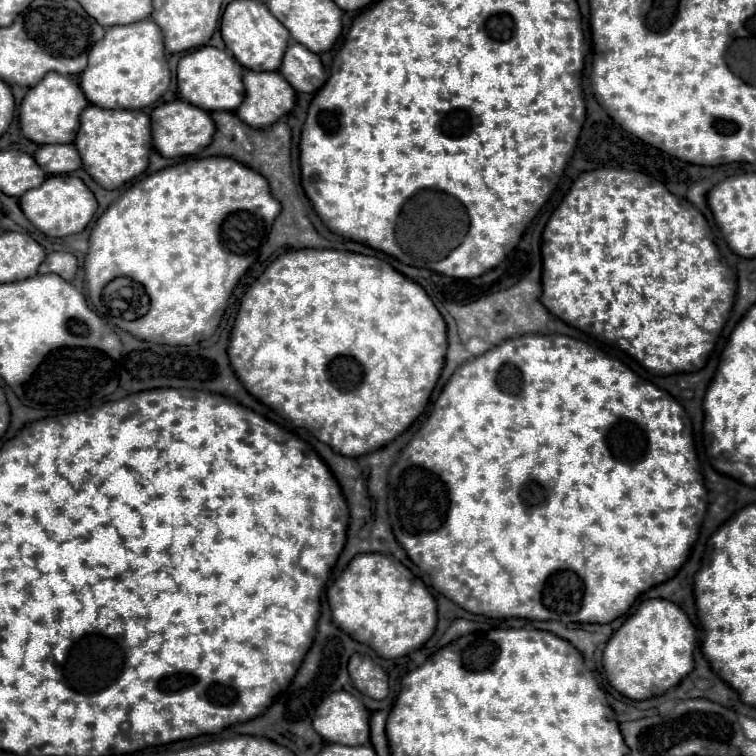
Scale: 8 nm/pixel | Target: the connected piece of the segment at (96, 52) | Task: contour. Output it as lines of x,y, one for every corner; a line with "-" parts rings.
155,21
109,27
105,37
91,47
89,65
81,73
81,89
89,103
103,109
145,109
169,89
171,73
163,57
163,35

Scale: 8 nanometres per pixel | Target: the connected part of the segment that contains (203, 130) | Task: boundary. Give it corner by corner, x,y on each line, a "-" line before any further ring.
181,99
155,107
151,111
151,129
153,129
153,145
163,157
197,155
211,143
211,137
215,133
215,125
209,113

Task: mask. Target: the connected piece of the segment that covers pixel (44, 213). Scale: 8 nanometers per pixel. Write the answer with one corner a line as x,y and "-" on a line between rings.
75,175
47,177
41,187
27,191
19,199
19,205
21,205
21,211
25,213
25,217
39,231
43,231
49,237
65,237
65,235
73,235
73,233
81,233
89,225
89,221
93,219
93,215
97,211
97,201
95,201
93,193

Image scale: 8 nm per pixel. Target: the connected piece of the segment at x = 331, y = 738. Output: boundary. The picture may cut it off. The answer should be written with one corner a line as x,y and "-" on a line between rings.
335,691
317,707
313,729
329,743
367,745
369,713
351,693

